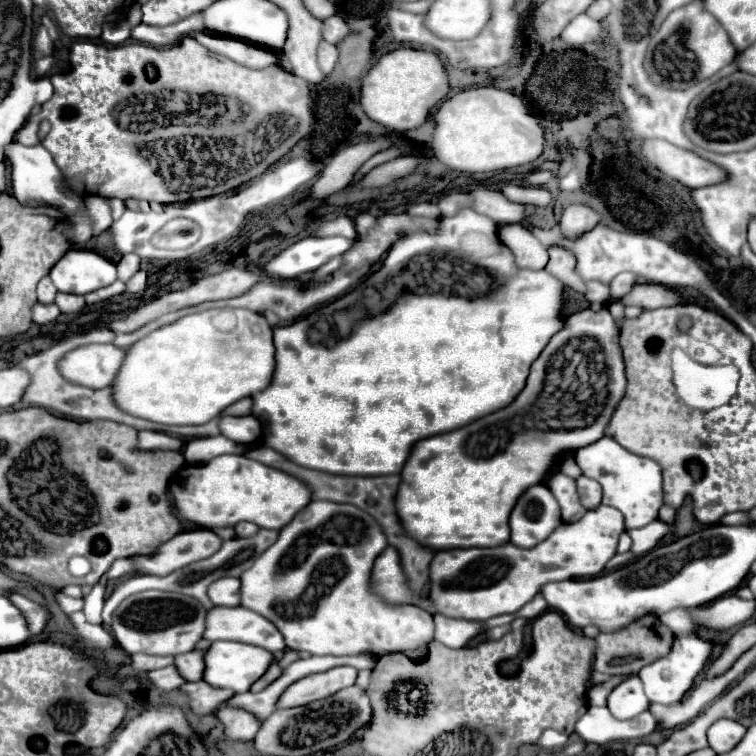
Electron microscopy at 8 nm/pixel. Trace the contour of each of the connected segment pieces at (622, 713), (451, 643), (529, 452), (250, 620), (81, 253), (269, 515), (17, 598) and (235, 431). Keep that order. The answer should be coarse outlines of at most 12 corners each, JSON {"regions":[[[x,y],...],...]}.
{"regions":[[[628,676],[608,696],[608,710],[630,720],[648,708],[642,682]],[[434,614],[434,638],[462,648],[484,630],[478,620],[454,620]],[[608,308],[566,316],[510,406],[412,446],[396,514],[434,552],[510,542],[562,452],[600,482],[626,390]],[[212,608],[204,638],[234,640],[278,654],[282,634],[266,618]],[[68,250],[50,270],[58,292],[88,294],[116,280],[92,250]],[[246,456],[184,464],[178,514],[206,530],[280,530],[310,502]],[[12,594],[30,634],[40,634],[46,612],[32,600]],[[222,416],[222,436],[252,444],[262,436],[254,416]]]}

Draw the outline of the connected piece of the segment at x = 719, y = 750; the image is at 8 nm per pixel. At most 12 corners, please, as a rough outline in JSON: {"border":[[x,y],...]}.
{"border":[[716,720],[708,744],[716,754],[730,752],[746,734],[736,720]]}

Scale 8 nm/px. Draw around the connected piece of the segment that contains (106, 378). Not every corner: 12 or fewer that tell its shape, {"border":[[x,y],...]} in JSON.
{"border":[[88,344],[58,360],[64,380],[86,388],[112,384],[124,350]]}

